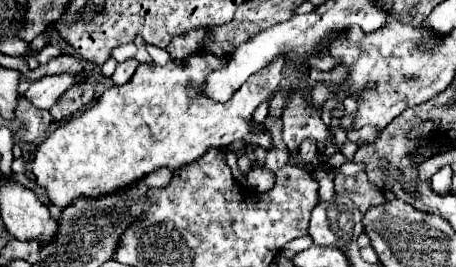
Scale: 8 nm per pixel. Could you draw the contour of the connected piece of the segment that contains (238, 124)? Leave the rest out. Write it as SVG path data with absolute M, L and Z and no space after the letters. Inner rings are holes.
M208 53L190 55L186 67L180 67L174 61L164 67L142 63L126 85L106 89L88 111L60 123L48 139L38 145L32 161L36 185L46 189L48 203L56 209L64 209L78 197L118 193L118 189L136 185L158 167L178 173L188 163L198 161L210 147L218 149L234 141L271 149L270 134L269 137L254 135L252 113L278 89L284 63L272 63L262 69L262 73L250 77L228 103L216 103L200 91L204 77L210 71L220 69L224 63L224 57ZM188 81L196 85L194 101L186 95Z

